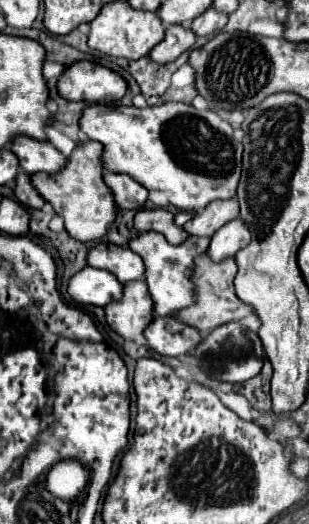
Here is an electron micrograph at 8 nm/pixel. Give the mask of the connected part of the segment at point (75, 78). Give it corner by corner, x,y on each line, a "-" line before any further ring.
76,62
68,66
64,76
58,80
58,92
62,98
72,100
72,102
82,100
88,104
114,104
124,98
124,94
128,92
128,84
122,76
118,76
106,66
100,66
94,62

